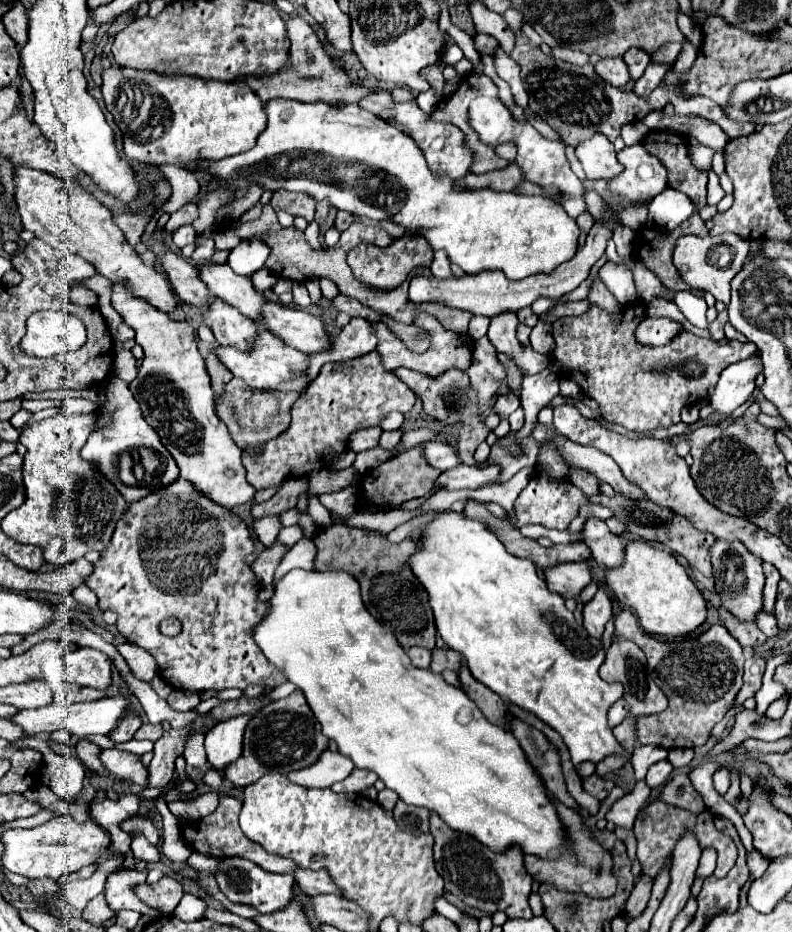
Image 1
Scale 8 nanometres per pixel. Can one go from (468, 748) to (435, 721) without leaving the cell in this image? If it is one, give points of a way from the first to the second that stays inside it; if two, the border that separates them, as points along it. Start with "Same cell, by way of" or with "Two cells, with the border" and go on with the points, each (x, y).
Same cell, by way of (453, 737)

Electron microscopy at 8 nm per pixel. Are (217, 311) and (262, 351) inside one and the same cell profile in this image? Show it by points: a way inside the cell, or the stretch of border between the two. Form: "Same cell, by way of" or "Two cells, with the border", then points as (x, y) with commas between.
Two cells, with the border (216, 344), (234, 346), (239, 350), (247, 351), (249, 346), (253, 344), (254, 339), (257, 338), (258, 327)

